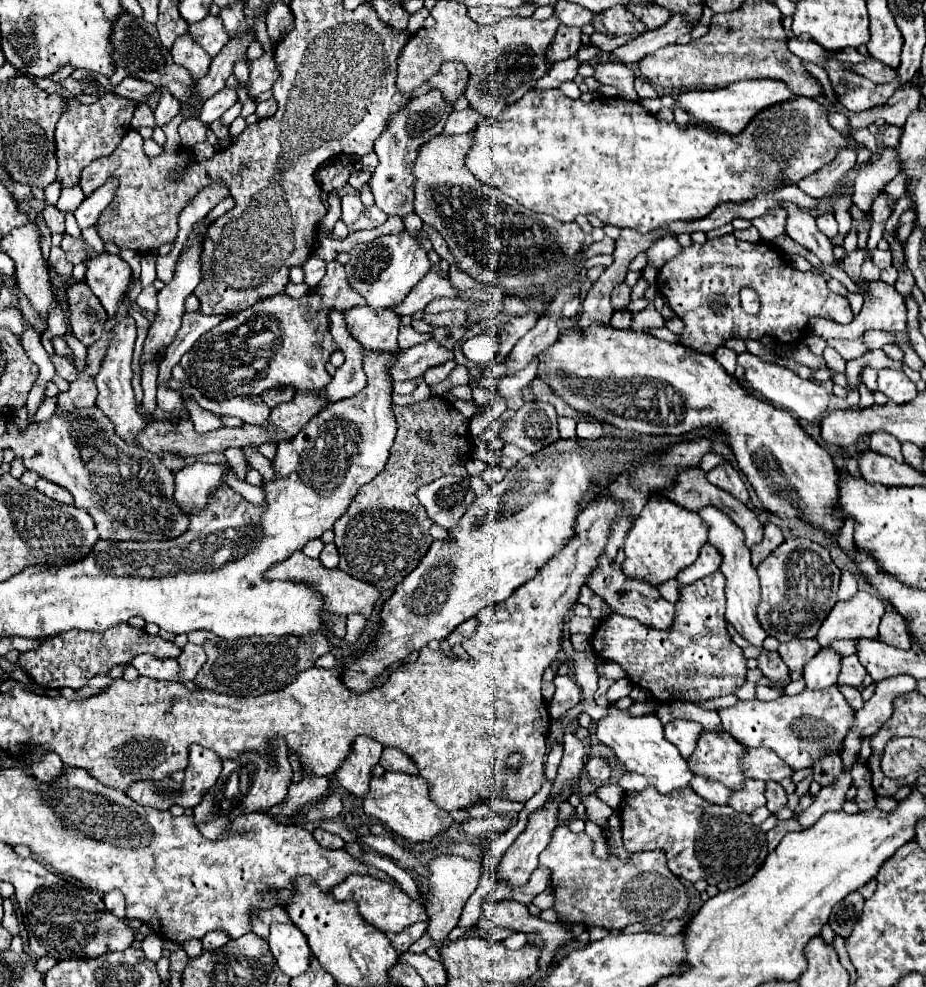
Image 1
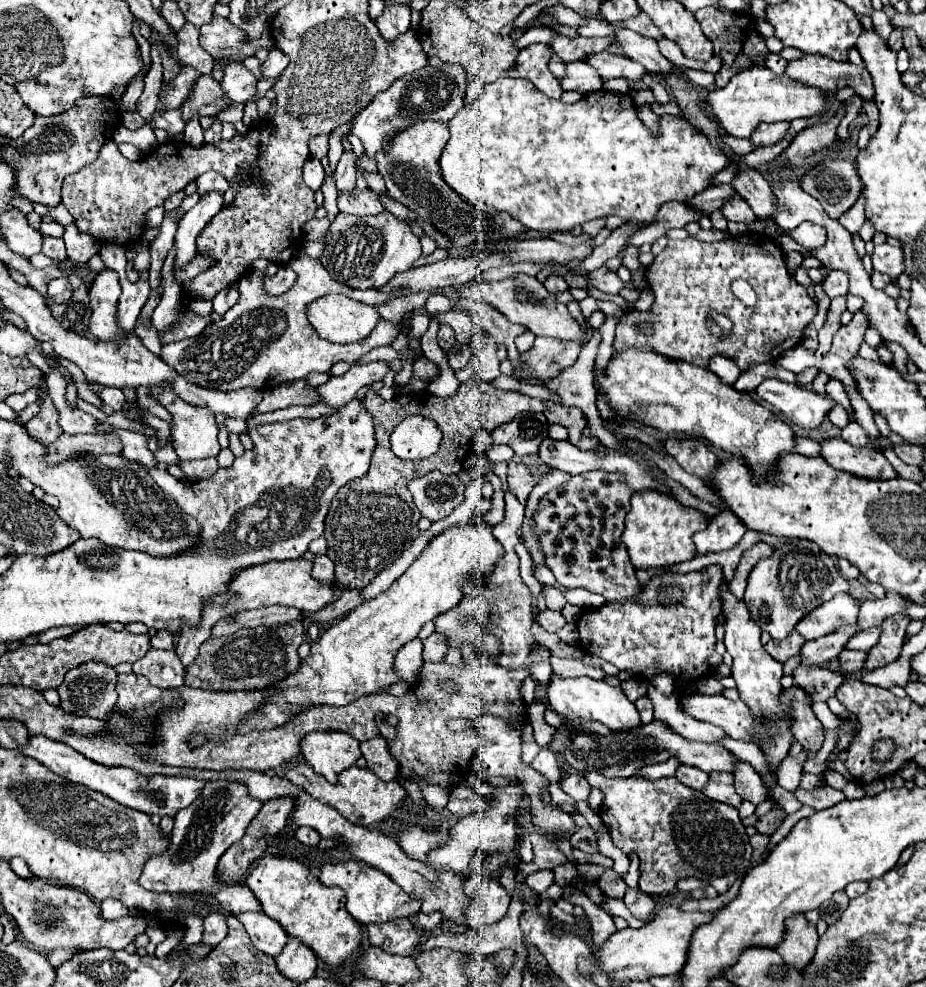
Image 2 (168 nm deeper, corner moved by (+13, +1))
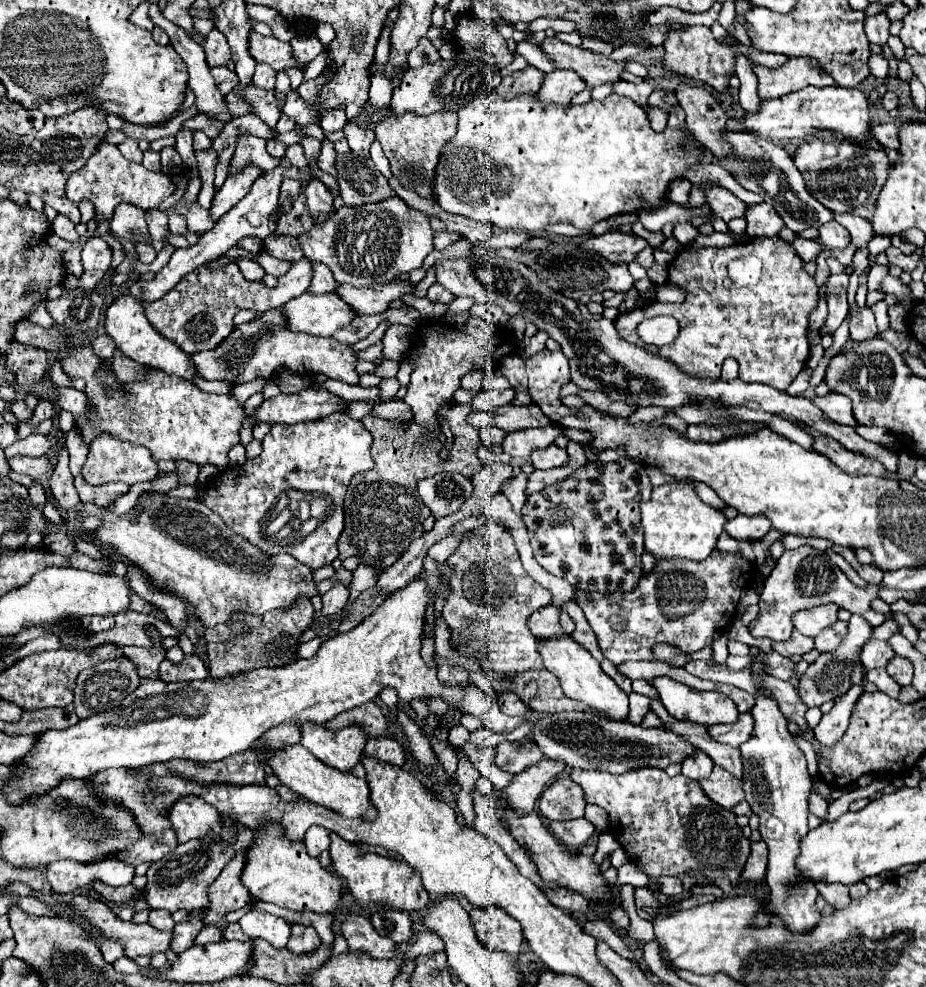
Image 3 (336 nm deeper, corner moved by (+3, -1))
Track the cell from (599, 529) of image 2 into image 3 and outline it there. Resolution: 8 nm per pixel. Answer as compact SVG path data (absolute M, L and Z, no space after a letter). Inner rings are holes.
M622 459L612 463L588 461L576 473L566 477L562 483L556 483L540 493L534 493L524 505L522 515L528 527L530 545L534 549L536 561L552 575L564 577L570 585L582 591L632 591L642 579L642 525L640 525L640 501L650 497L652 485L638 461Z

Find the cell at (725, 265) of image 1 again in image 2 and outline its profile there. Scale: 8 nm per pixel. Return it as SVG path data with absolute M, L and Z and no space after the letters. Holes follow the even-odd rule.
M742 235L714 243L704 243L694 237L668 241L666 249L646 269L646 279L656 301L648 315L640 317L652 323L654 333L642 335L636 327L622 327L624 323L644 323L636 321L636 315L626 315L626 319L620 319L616 325L614 349L618 353L636 347L698 367L708 367L708 361L714 355L722 355L732 359L744 373L752 363L776 361L786 349L796 347L804 337L804 327L818 311L816 303L808 297L806 287L792 279L784 263L784 253L772 239L758 243L750 235ZM736 279L746 279L754 287L758 295L754 307L744 307L740 305L740 299L734 297L730 285ZM714 313L722 313L734 323L728 337L716 337L708 329L708 319Z

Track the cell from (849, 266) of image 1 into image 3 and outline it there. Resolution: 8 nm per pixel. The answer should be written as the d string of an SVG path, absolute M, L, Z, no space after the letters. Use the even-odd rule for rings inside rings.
M848 273L842 275L830 275L828 279L828 291L826 291L826 299L828 299L828 319L826 325L822 327L820 333L834 333L840 323L844 321L846 313L848 313L848 303L846 303L846 291L848 291Z

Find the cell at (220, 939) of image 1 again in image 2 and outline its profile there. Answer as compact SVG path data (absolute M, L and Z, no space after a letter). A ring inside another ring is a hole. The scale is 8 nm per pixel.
M210 911L204 917L204 937L202 937L202 943L208 943L208 945L216 947L226 935L228 935L226 915L222 915L220 911Z

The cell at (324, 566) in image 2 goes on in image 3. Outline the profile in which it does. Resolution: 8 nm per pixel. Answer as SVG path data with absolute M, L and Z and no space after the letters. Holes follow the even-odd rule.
M334 583L334 587L330 587L330 591L326 591L326 595L322 595L322 613L324 615L340 613L344 609L346 601L348 601L346 585Z

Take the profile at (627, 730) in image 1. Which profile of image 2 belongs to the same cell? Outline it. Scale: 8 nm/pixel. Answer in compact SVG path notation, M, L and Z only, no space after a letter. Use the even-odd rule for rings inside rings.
M552 673L548 685L548 703L562 717L590 717L592 721L600 721L608 729L616 731L634 729L642 725L634 703L626 699L620 687L612 687L604 681L594 681L590 677L562 677Z

